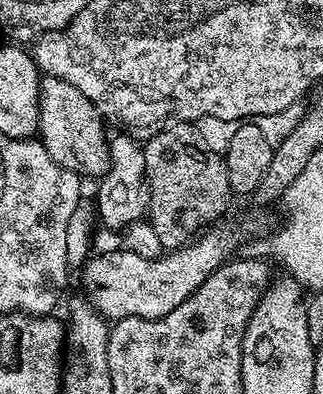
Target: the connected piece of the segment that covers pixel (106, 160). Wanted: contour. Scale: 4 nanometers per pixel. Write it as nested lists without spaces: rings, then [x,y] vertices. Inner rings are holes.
[[[60,78],[42,79],[39,87],[37,138],[42,142],[45,152],[53,156],[57,164],[61,164],[61,168],[69,168],[69,172],[92,180],[98,180],[107,173],[111,163],[109,156],[111,144],[109,133],[107,134],[103,125],[105,125],[103,115],[89,100],[89,96],[81,93],[81,88],[73,88],[73,84],[65,84],[65,80]]]

